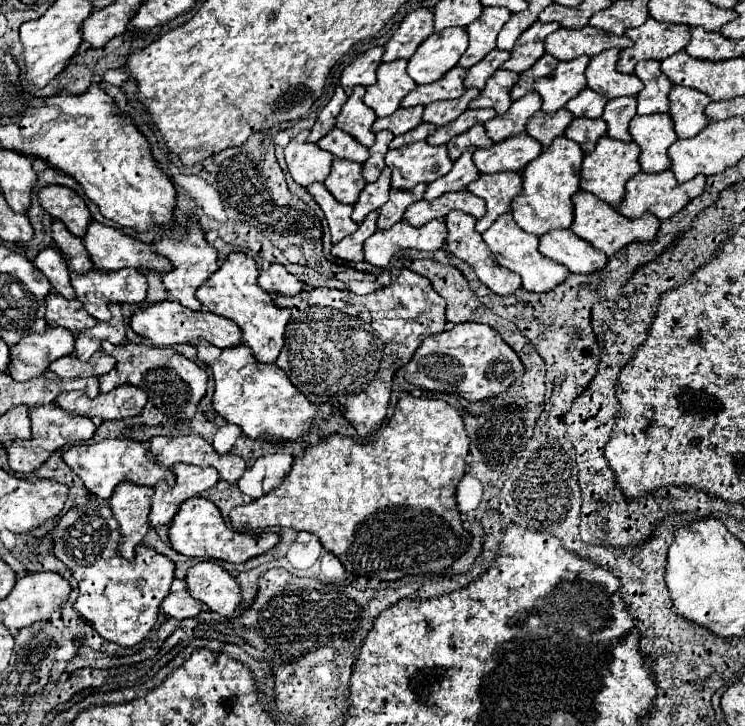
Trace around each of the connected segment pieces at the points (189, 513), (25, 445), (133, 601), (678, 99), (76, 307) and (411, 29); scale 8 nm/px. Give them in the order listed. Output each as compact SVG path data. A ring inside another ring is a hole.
M195 496L195 498L185 500L181 504L181 508L177 510L175 518L171 520L169 542L175 552L185 554L189 558L213 558L213 560L227 560L227 562L239 564L239 562L245 562L253 556L259 556L259 554L271 550L279 542L279 536L275 532L265 532L259 536L235 532L225 526L225 522L219 514L219 508L211 500L207 500L203 496Z
M45 404L45 406L33 406L29 408L29 416L33 422L33 440L23 442L23 440L13 440L11 446L7 448L7 460L13 472L29 474L37 470L49 454L53 454L57 448L75 444L75 442L85 442L91 440L95 434L95 424L87 416L75 416L59 408L59 404Z
M97 498L83 506L65 512L51 530L53 554L71 570L79 582L79 598L75 610L93 626L105 640L119 646L139 644L155 626L159 604L169 594L175 564L153 548L139 544L135 558L125 560L119 554L119 524L111 508Z
M673 86L669 92L669 116L675 124L675 132L679 138L697 136L709 120L703 110L711 102L707 94L699 90L691 90L687 86Z
M51 292L45 298L45 320L49 326L63 326L67 330L81 332L87 328L93 328L97 324L97 320L93 320L93 316L89 316L83 308L83 304L73 298L67 300L63 296L57 296L55 292Z
M427 8L413 10L411 14L407 14L403 18L397 32L385 44L383 62L391 62L391 60L397 60L397 58L409 60L415 54L415 50L419 48L419 44L427 36L431 36L433 32L435 32L433 30L433 12L427 10Z

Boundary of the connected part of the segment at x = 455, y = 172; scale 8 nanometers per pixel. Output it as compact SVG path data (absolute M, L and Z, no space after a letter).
M469 146L461 158L455 160L453 168L449 174L445 174L443 178L431 182L427 186L427 192L425 192L425 200L435 200L437 196L441 194L447 194L447 192L457 192L457 190L465 190L469 182L473 182L477 176L479 176L479 170L475 168L473 164L473 152L475 148Z

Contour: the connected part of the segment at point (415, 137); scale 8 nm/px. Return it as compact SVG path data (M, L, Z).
M423 122L423 124L419 124L417 128L413 128L411 132L405 132L405 134L401 134L401 136L395 136L395 138L391 140L389 148L393 150L393 148L399 148L399 146L405 146L405 144L411 144L411 142L425 140L429 134L433 134L433 132L435 132L435 128L437 128L437 126Z

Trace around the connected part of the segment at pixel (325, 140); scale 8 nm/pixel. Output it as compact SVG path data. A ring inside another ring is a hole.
M333 128L327 136L323 136L317 146L321 150L327 150L331 152L335 158L345 158L345 160L353 160L353 162L359 162L363 164L365 158L369 156L369 150L359 144L353 136L349 136L347 132L339 130L339 128Z

